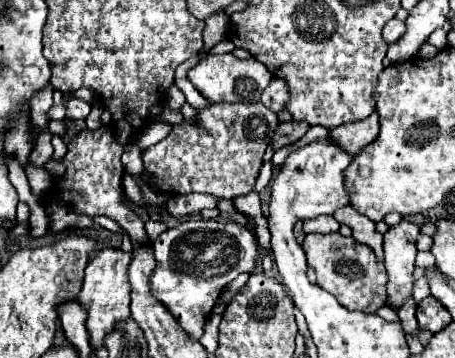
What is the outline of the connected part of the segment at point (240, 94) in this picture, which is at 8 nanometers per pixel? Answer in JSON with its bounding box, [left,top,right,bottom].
[188,54,272,102]

